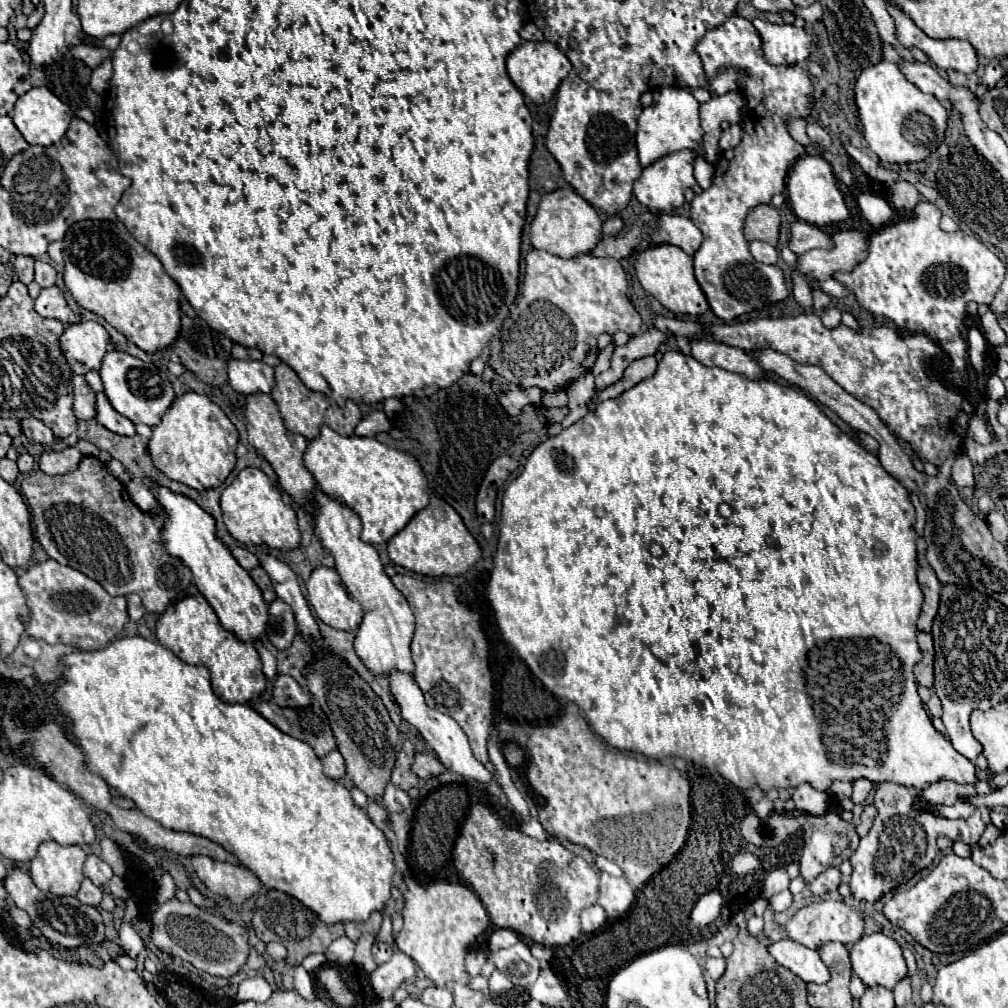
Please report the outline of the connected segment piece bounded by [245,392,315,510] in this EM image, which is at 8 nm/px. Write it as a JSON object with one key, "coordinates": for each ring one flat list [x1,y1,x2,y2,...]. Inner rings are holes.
{"coordinates":[[249,394,245,400,245,422,247,422,247,440,257,448,259,454,265,456,265,460,273,466,275,474,279,476,281,488,293,496,295,502,299,502,305,510,309,510,309,502,313,498,315,490,315,478,303,464,303,452,307,448,307,440,299,434,293,434,285,428,277,404,269,394]]}

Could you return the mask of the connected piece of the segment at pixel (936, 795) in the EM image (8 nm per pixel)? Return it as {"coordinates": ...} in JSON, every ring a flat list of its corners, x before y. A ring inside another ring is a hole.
{"coordinates":[[979,780,979,786,955,786,955,782,935,782,921,790,921,800,927,804,955,804,959,794,989,794,995,786,991,786,987,780]]}

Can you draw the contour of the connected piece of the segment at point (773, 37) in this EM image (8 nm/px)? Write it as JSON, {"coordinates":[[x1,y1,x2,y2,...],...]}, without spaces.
{"coordinates":[[753,20,755,30,761,36,763,56,769,64,801,64,811,54,813,36,805,28,789,24,771,24,765,20]]}

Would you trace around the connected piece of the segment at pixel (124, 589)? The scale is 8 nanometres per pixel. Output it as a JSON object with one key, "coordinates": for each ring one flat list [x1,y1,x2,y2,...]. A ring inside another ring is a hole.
{"coordinates":[[85,456,73,472,61,476,49,476,41,470,33,470,23,478,21,492,31,510,35,538,49,554,49,558,87,574,105,590,107,586,119,586,119,594,139,594,145,610,161,614,169,606,169,602,173,602,177,594,185,592,185,588,191,584,191,570,187,570,187,566,183,566,183,562,179,562,177,558,171,558,163,548,163,518,151,518,149,514,141,512,131,502,127,488,113,474,109,474,105,464,97,458]]}

